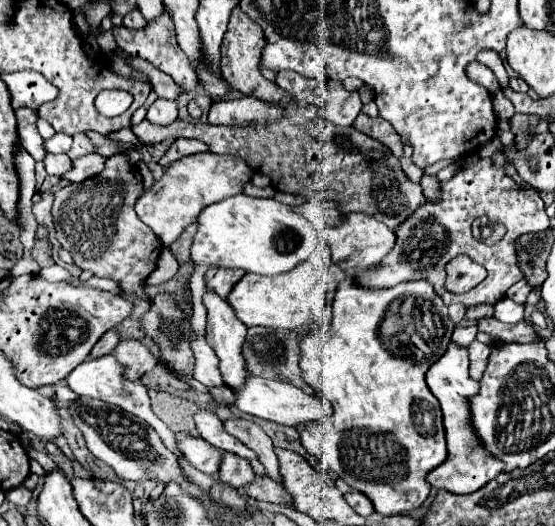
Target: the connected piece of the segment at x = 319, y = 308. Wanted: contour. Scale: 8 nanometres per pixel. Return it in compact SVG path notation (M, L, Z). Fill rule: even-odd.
M315 216L315 219L313 217L309 220L304 217L306 221L312 223L312 227L316 229L318 241L320 241L318 249L304 263L300 263L288 273L272 275L272 277L248 273L232 289L228 303L234 307L238 319L246 327L262 325L262 327L272 327L272 329L300 329L300 327L318 323L325 313L327 319L331 321L332 302L337 286L347 275L332 262L331 251L327 243L328 225L325 225L320 217L317 218ZM326 289L328 289L327 293Z

